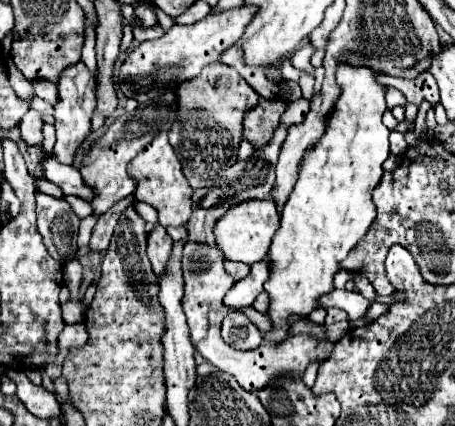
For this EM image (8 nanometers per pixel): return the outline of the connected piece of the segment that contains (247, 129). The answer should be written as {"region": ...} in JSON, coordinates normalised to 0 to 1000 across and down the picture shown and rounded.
{"region":[[[576,232],[567,251],[541,261],[536,270],[536,322],[549,326],[563,340],[563,350],[576,350],[598,322],[602,303],[611,298],[624,261],[629,261],[629,237]]]}

